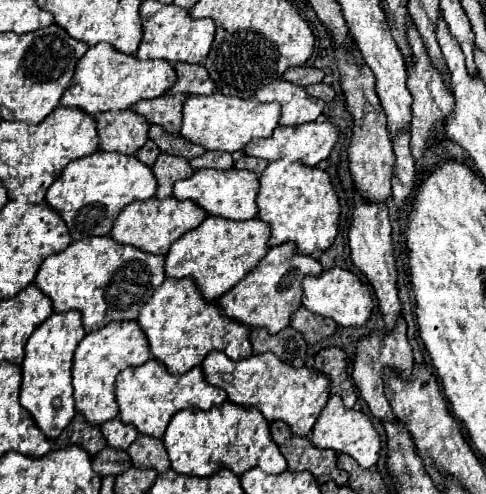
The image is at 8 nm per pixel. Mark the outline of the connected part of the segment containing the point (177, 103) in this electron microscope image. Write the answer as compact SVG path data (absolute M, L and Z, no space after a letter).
M164 94L154 100L140 100L132 110L142 114L150 124L160 124L166 132L180 132L182 126L182 106L184 106L184 94L182 96L170 96Z

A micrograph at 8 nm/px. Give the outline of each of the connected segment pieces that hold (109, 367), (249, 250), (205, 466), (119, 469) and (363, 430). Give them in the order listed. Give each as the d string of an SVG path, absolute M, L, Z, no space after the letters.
M136 320L112 322L96 332L86 334L74 352L74 364L72 364L72 388L76 410L84 414L84 418L92 420L92 424L102 424L104 420L114 418L118 414L118 402L114 394L116 376L124 368L144 364L150 356L152 354L148 338L144 336Z
M208 216L198 228L186 232L172 244L166 254L166 276L192 276L206 300L216 300L256 268L256 264L268 254L268 240L270 226L260 218L236 222L222 216Z
M230 400L208 412L200 412L200 408L176 412L164 432L164 444L172 468L190 476L210 476L220 466L230 468L238 476L254 466L268 474L282 474L286 470L286 460L272 440L270 422L256 408L236 406Z
M106 446L104 450L100 450L94 456L92 466L96 468L96 472L100 476L118 476L118 474L126 472L128 466L132 466L132 460L130 460L130 456L128 456L126 450Z
M330 396L328 404L320 412L320 416L318 416L318 420L316 420L314 428L312 428L310 440L318 448L332 448L338 454L342 454L342 452L350 454L362 468L372 468L378 462L380 450L382 450L380 436L378 436L376 428L372 426L370 418L366 414L358 412L358 410L346 410L342 406L340 396Z

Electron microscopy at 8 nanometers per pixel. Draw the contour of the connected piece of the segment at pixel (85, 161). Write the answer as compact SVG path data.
M98 150L90 156L84 156L80 160L74 160L72 164L68 164L64 168L64 172L60 174L60 178L56 178L56 182L48 188L46 192L46 204L52 206L66 222L72 240L84 240L88 236L106 236L110 234L114 220L118 218L118 214L132 202L132 200L146 200L152 198L156 194L156 178L150 166L144 166L136 156L126 156L120 152L106 152L106 150Z

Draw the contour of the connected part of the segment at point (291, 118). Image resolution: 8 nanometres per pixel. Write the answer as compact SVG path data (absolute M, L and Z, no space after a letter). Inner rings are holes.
M282 78L260 88L256 92L256 98L258 102L280 102L282 104L282 116L280 116L282 126L298 126L304 122L312 122L324 110L322 100L310 96L306 88L292 84L288 80L282 80Z

